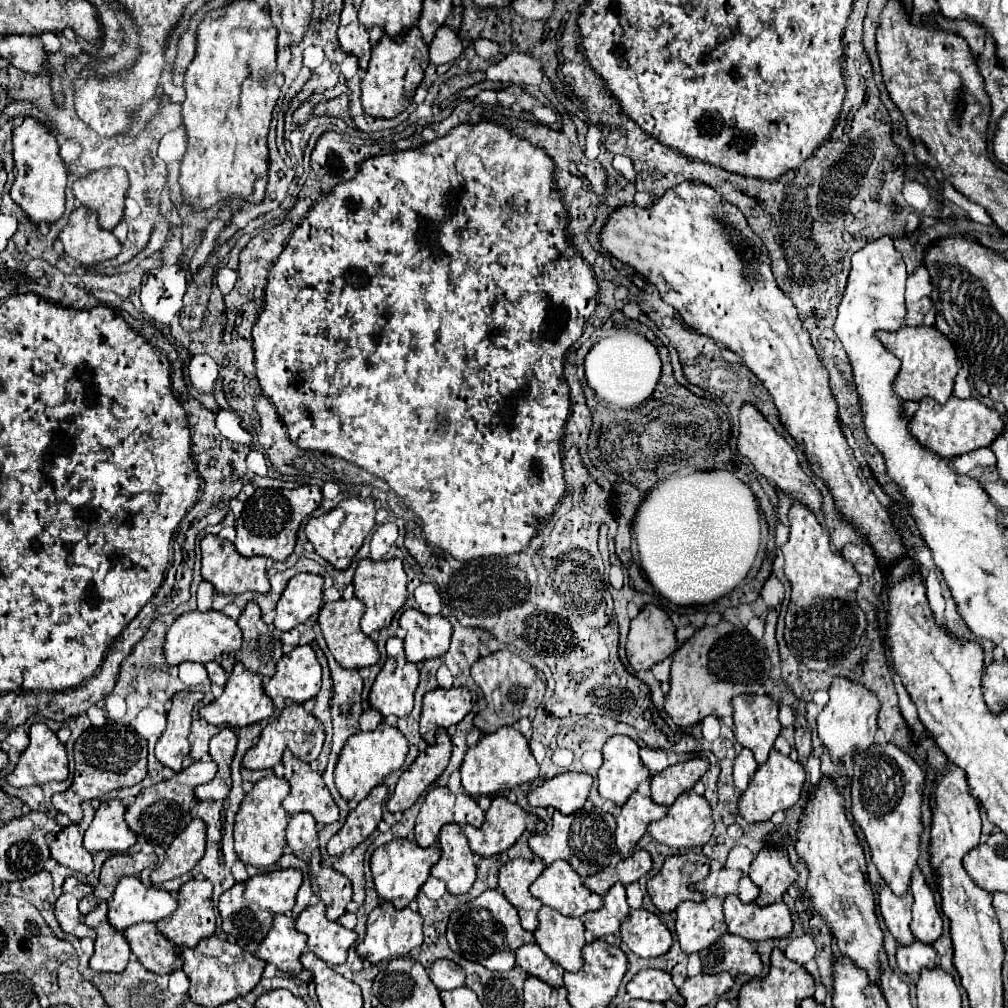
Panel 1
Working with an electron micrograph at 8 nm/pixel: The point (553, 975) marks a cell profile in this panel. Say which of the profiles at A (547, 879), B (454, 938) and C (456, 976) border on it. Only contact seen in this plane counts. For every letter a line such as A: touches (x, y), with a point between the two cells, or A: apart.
A: apart
B: touches (516, 952)
C: apart

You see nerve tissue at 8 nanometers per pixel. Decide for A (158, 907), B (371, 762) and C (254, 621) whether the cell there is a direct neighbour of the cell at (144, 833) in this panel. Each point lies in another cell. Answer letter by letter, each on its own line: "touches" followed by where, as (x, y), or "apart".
A: apart
B: apart
C: apart

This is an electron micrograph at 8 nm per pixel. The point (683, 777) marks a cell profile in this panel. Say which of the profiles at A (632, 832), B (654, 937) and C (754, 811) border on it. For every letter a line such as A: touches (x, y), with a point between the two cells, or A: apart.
A: touches (658, 803)
B: apart
C: apart

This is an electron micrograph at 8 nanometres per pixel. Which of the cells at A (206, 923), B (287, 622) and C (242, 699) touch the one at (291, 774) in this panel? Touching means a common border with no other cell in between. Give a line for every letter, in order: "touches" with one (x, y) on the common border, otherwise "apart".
A: apart
B: apart
C: apart

